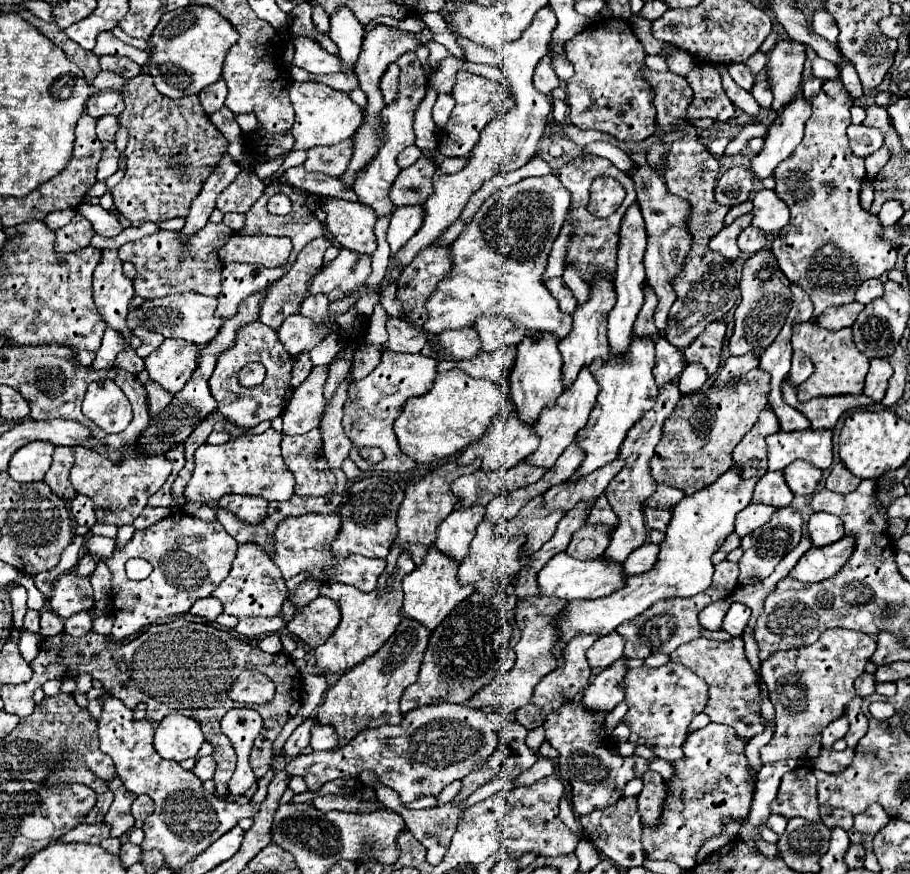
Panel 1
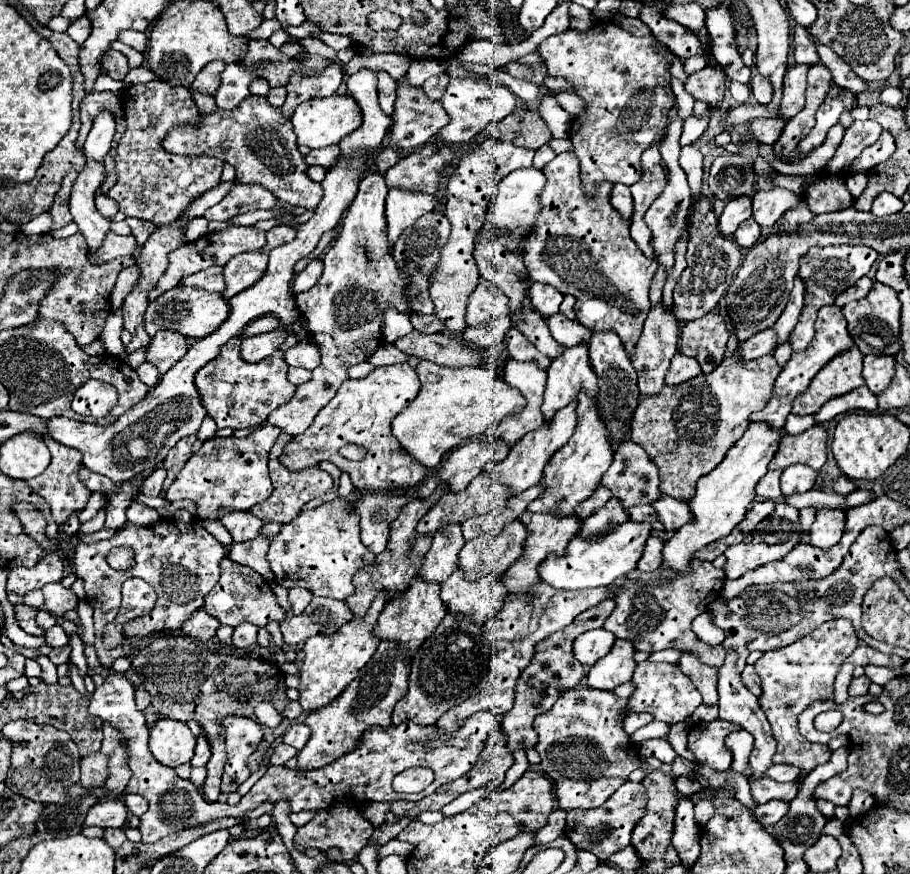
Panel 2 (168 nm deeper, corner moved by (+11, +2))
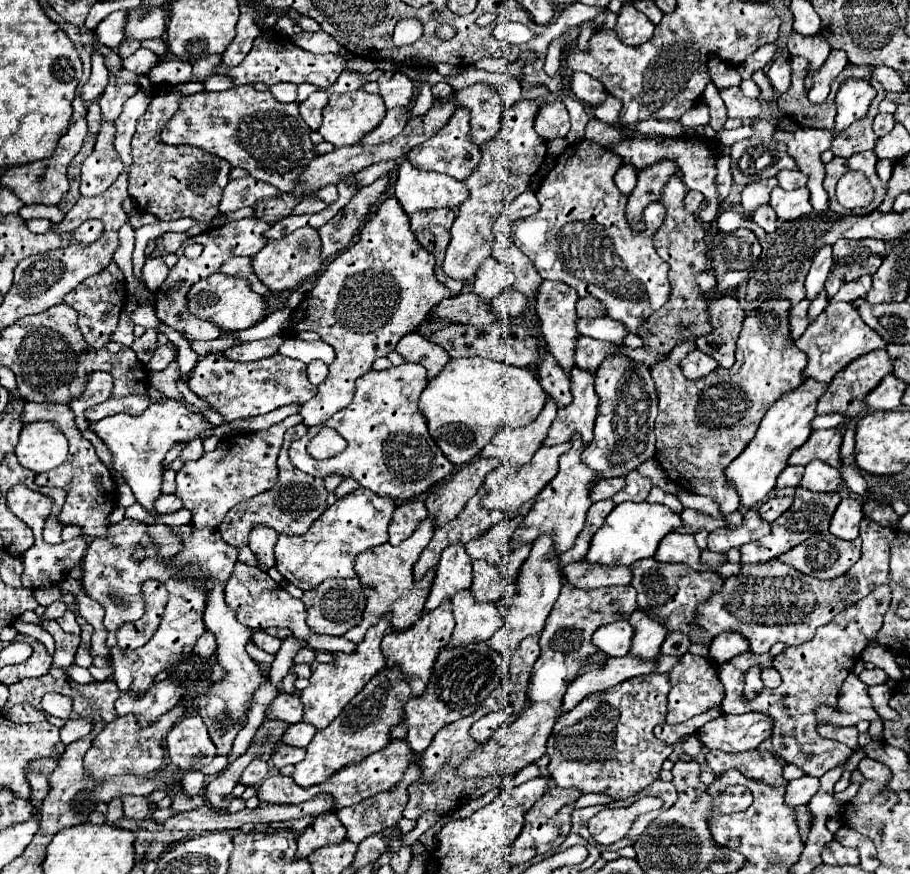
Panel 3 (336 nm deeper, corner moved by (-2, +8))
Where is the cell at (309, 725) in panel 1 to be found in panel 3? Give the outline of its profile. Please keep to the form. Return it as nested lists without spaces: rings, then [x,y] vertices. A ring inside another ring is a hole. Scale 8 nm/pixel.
[[[279,744],[271,756],[273,764],[277,768],[283,768],[287,764],[297,764],[305,758],[305,750],[303,748],[295,748],[295,746],[287,746],[287,744]]]

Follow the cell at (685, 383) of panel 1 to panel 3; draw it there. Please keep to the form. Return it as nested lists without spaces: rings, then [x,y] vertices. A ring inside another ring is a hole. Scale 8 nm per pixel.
[[[693,350],[681,360],[681,372],[689,380],[703,378],[703,376],[711,374],[715,368],[717,368],[717,362],[711,356],[703,354],[701,350]]]

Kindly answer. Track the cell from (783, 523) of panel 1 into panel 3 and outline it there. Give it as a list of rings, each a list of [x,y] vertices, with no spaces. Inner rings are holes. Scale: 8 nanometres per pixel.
[[[797,488],[795,492],[795,500],[791,504],[791,508],[787,512],[783,512],[773,524],[771,524],[771,534],[767,534],[763,540],[757,540],[753,544],[743,544],[739,548],[741,552],[741,564],[759,564],[759,562],[769,562],[773,558],[777,558],[779,554],[791,550],[793,546],[805,542],[807,538],[811,538],[813,534],[819,532],[827,532],[829,528],[829,520],[839,504],[841,496],[837,492],[811,492],[811,490],[803,490]]]

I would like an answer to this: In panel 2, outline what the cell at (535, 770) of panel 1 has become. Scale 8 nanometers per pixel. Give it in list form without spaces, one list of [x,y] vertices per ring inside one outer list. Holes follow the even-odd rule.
[[[478,788],[478,790],[464,792],[462,796],[458,796],[456,800],[452,800],[450,804],[446,804],[446,806],[442,808],[442,814],[444,814],[446,818],[450,818],[450,816],[456,816],[456,814],[464,812],[466,808],[470,808],[472,804],[476,804],[478,800],[482,800],[486,794],[488,794],[488,788]]]

